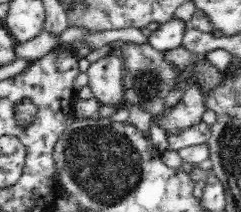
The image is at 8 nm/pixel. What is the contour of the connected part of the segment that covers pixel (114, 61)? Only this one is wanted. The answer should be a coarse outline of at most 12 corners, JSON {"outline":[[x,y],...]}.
{"outline":[[108,53],[87,71],[102,103],[123,106],[123,59]]}

